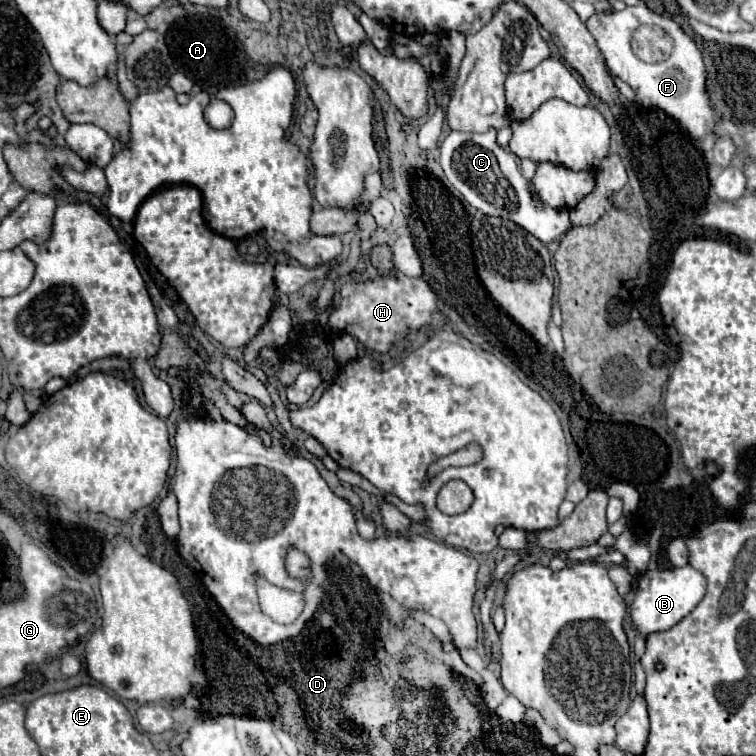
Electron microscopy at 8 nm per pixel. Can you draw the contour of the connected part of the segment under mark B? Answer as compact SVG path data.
M690 564L684 568L670 570L646 570L640 574L634 586L634 600L630 604L630 622L636 632L648 638L654 632L664 632L676 626L684 616L688 616L704 596L704 576L696 572Z

